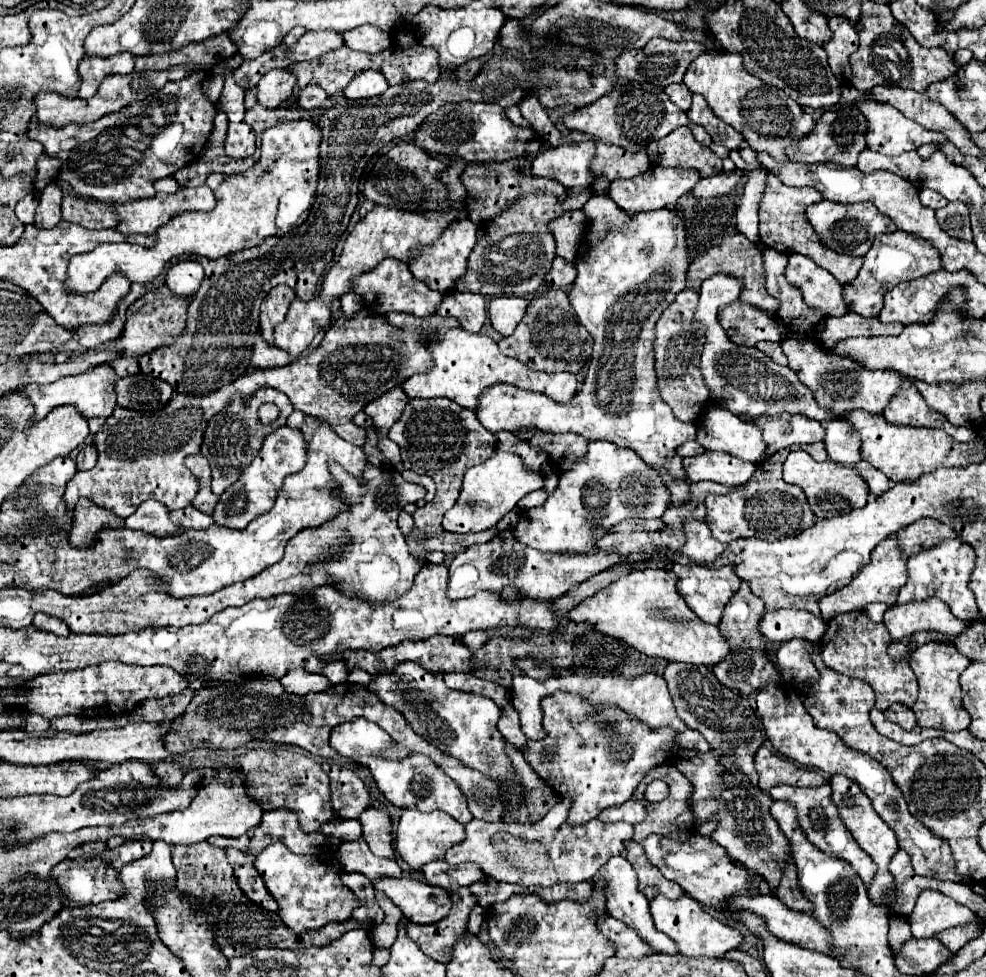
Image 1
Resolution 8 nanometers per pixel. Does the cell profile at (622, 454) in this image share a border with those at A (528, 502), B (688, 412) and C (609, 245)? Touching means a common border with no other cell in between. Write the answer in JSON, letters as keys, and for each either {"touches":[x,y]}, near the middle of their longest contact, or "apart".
{"A":{"touches":[536,506]},"B":"apart","C":{"touches":[642,461]}}

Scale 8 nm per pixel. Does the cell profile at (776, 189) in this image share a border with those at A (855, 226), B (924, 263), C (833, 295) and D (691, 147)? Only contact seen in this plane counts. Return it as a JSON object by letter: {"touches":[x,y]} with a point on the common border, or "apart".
{"A":{"touches":[820,236]},"B":{"touches":[857,275]},"C":{"touches":[818,265]},"D":"apart"}

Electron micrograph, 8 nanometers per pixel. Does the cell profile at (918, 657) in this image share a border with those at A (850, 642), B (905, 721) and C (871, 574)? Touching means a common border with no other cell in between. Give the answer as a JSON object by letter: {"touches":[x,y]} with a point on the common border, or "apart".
{"A":{"touches":[915,681]},"B":{"touches":[915,716]},"C":"apart"}

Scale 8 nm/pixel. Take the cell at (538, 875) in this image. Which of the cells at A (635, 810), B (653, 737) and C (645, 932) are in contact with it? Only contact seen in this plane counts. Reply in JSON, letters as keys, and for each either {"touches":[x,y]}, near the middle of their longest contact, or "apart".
{"A":{"touches":[615,821]},"B":{"touches":[568,812]},"C":{"touches":[606,863]}}

